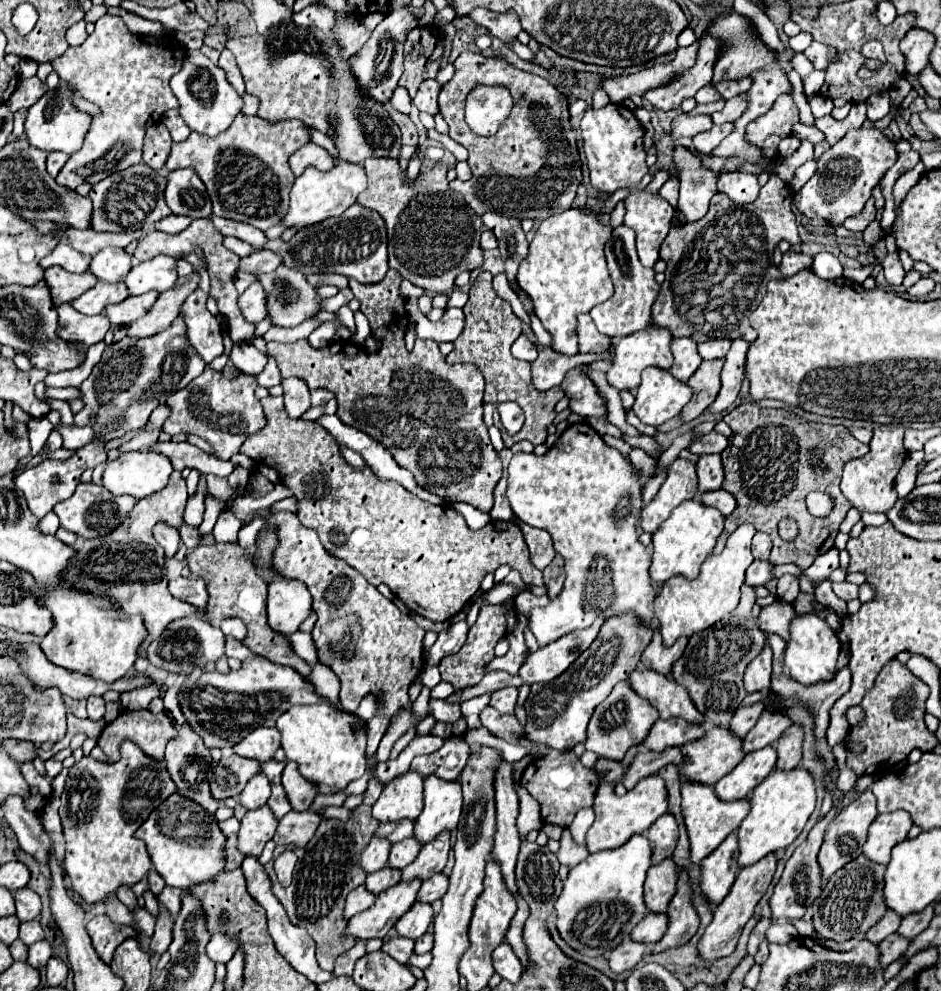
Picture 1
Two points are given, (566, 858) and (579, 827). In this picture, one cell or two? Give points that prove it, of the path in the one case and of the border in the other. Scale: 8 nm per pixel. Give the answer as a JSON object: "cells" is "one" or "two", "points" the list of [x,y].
{"cells":"two","points":[[567,830],[569,831],[569,833],[571,833],[572,838],[574,839],[574,842],[576,842],[577,845],[586,846]]}

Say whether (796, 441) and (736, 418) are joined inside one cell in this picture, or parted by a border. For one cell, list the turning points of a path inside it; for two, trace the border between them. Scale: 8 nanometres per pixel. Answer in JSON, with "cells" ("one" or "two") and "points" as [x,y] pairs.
{"cells":"one","points":[[770,427]]}

